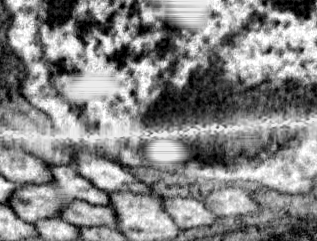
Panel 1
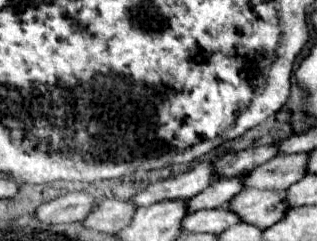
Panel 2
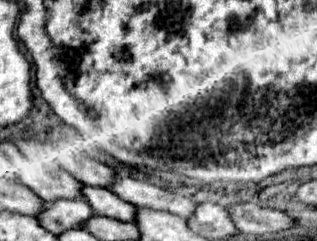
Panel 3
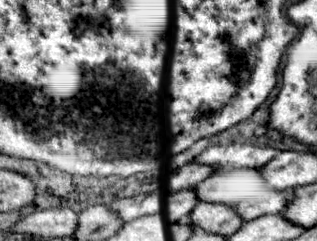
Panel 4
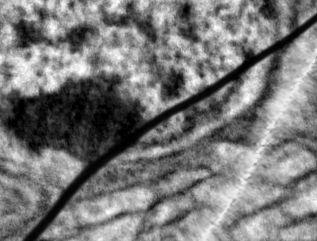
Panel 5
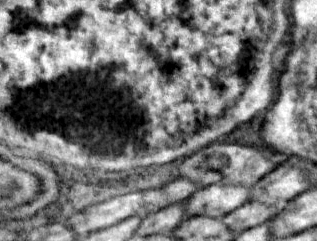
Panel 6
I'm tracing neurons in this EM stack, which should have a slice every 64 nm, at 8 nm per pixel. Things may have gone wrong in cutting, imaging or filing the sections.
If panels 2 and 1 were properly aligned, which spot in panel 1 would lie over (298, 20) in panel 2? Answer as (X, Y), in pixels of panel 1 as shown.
(23, 20)

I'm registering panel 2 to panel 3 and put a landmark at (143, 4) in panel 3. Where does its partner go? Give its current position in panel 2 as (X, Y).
(180, 6)

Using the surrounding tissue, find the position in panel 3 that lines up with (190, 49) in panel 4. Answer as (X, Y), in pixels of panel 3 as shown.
(117, 47)

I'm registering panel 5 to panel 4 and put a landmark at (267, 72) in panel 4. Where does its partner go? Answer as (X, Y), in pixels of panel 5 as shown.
(265, 68)

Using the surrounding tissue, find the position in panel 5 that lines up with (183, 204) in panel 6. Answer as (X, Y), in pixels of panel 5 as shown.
(173, 201)

